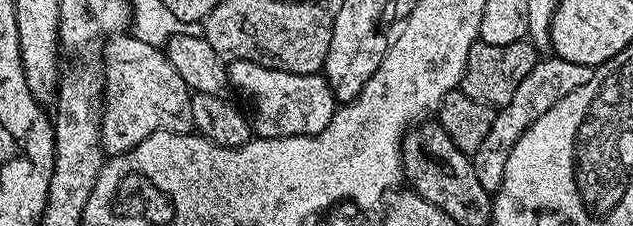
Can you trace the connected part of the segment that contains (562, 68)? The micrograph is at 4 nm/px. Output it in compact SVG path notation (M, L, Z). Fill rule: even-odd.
M557 58L549 59L539 59L532 74L528 74L528 78L524 78L524 82L520 82L520 86L516 86L516 94L512 94L512 102L497 109L492 122L492 130L488 130L488 138L484 138L484 142L480 142L480 150L472 153L476 178L480 178L480 186L484 186L484 190L488 193L497 192L500 182L504 182L504 165L508 162L508 154L512 154L512 146L516 146L516 142L522 137L524 130L528 130L528 126L532 126L532 122L536 122L536 118L540 118L540 114L552 110L552 106L556 106L556 102L560 102L560 98L564 98L568 94L572 94L572 90L584 86L584 82L588 82L588 78L592 78L594 73L594 68L588 64L577 64Z

